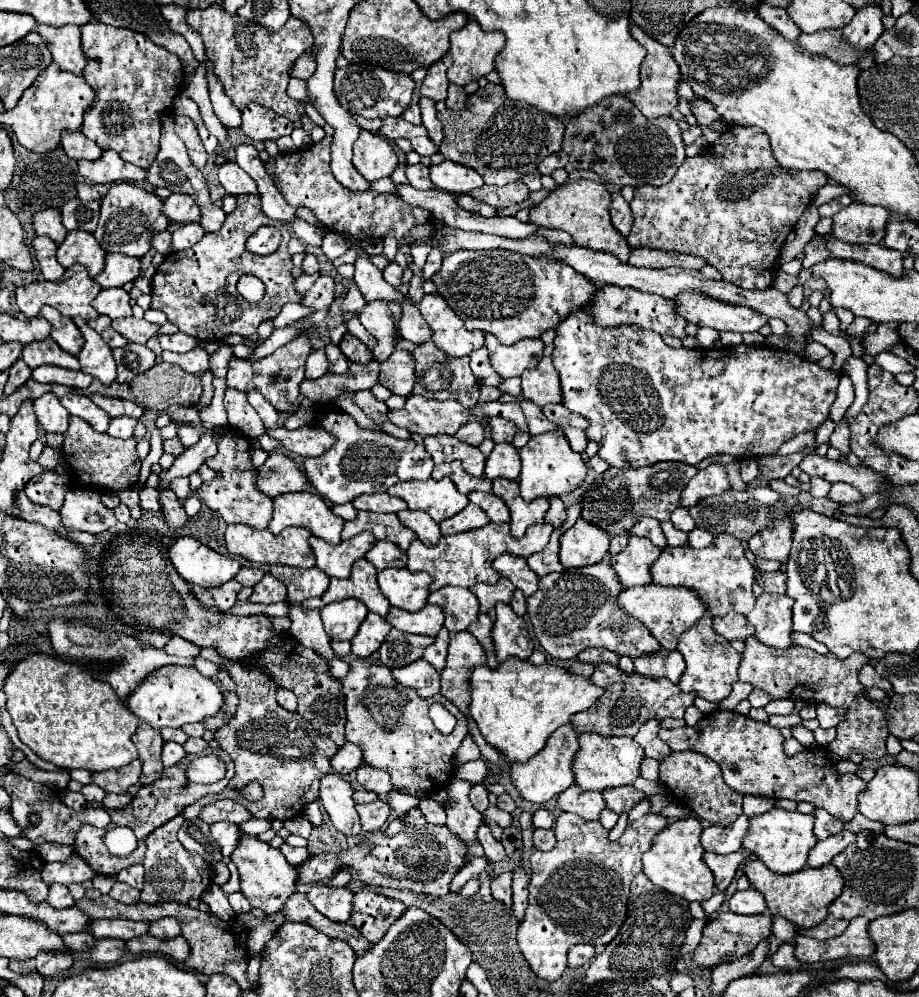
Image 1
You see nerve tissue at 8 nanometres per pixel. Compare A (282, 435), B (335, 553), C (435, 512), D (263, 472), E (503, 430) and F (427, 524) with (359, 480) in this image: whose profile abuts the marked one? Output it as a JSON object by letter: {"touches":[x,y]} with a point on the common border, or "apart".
{"A":{"touches":[329,447]},"B":"apart","C":{"touches":[408,480]},"D":{"touches":[305,476]},"E":"apart","F":"apart"}

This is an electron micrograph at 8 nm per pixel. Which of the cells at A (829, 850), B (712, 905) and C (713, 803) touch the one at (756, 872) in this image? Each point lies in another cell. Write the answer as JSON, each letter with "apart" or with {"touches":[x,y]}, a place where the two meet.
{"A":{"touches":[818,867]},"B":"apart","C":"apart"}

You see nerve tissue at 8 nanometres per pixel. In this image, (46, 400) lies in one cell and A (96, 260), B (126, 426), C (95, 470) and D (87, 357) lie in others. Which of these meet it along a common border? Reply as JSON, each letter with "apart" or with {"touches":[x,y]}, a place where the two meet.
{"A":"apart","B":"apart","C":{"touches":[68,424]},"D":"apart"}

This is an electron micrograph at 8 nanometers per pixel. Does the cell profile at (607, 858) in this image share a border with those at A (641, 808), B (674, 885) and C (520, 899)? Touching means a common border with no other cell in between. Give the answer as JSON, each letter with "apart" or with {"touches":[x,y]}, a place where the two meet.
{"A":{"touches":[639,817]},"B":{"touches":[650,844]},"C":{"touches":[527,896]}}

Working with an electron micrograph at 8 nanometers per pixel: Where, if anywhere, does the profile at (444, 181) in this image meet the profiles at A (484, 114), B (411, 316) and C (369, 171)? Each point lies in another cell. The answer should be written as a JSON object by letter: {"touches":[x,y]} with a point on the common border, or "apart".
{"A":{"touches":[468,167]},"B":"apart","C":"apart"}

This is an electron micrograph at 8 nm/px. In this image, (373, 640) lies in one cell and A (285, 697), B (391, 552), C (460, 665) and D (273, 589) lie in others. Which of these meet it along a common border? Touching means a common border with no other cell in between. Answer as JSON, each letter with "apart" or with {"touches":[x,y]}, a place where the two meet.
{"A":"apart","B":"apart","C":"apart","D":"apart"}

